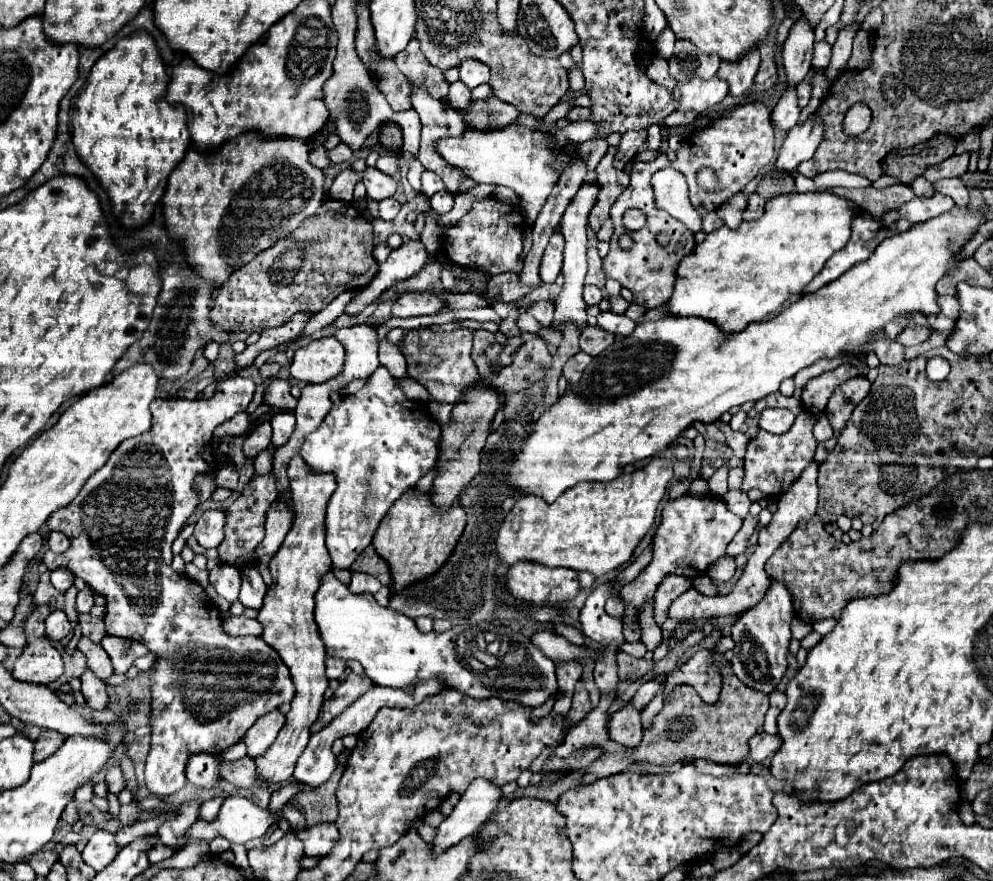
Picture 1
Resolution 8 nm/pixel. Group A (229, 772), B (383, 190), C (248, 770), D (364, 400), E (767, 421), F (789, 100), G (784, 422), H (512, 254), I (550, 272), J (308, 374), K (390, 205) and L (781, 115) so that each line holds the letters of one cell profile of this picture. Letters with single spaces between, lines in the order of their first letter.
A C
B
D
E G
F L
H
I
J
K

